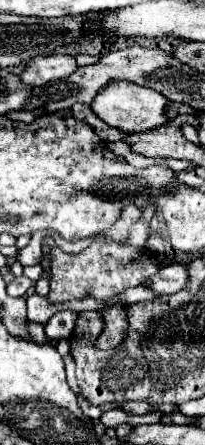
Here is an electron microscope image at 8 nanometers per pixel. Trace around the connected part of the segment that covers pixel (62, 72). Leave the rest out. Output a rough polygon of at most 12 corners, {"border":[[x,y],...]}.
{"border":[[35,56],[21,82],[43,86],[77,70],[73,56]]}

